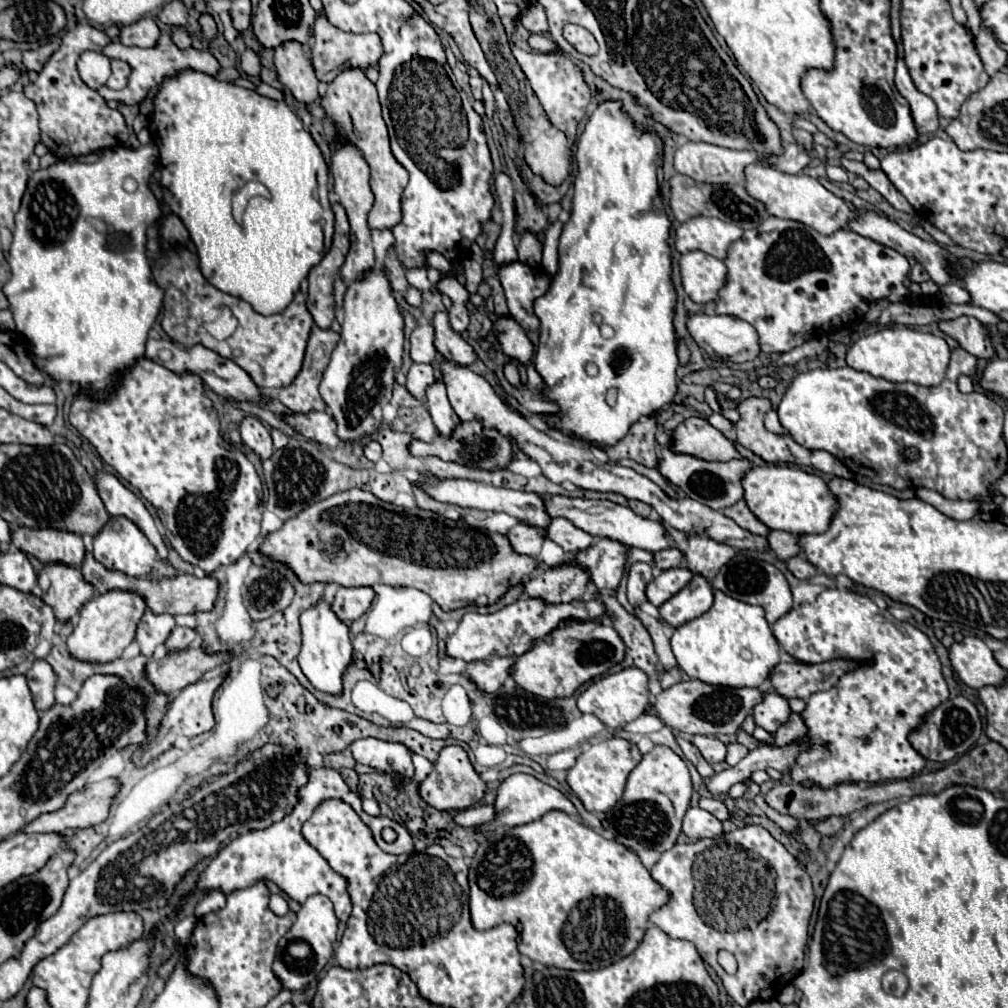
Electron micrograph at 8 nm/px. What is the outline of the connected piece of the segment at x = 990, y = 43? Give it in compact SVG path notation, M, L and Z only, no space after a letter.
M981 26L979 36L975 38L975 46L977 46L979 58L985 66L985 72L989 76L993 76L995 72L999 72L1005 66L1007 52L999 46L999 42L993 38L993 34L989 34L989 30L985 30L983 26Z

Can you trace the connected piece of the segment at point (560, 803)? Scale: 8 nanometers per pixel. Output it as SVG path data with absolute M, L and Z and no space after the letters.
M511 774L507 780L503 780L501 786L497 788L497 798L495 798L493 808L495 808L495 814L497 814L495 820L475 826L475 830L479 834L493 832L499 826L511 826L511 828L515 828L515 826L521 826L521 824L529 824L529 822L539 820L541 816L545 816L551 810L561 810L561 812L577 818L575 806L559 790L551 788L549 784L543 784L541 780L537 780L535 776L529 776L529 774Z

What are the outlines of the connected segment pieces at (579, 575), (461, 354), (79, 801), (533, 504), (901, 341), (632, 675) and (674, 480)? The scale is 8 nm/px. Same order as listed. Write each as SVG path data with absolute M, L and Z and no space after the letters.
M565 564L559 568L543 568L539 576L523 586L527 598L541 598L547 604L577 602L587 590L589 574L577 566Z
M435 312L431 326L435 328L435 348L441 356L445 356L461 366L471 366L477 360L473 348L459 334L455 334L451 330L447 312Z
M115 778L103 780L99 784L89 784L79 792L73 792L65 806L55 812L41 814L33 822L29 822L19 832L39 832L39 834L63 834L65 830L87 828L99 824L107 818L113 796L119 792L119 784Z
M441 480L437 484L431 482L417 482L427 494L431 494L435 500L441 502L451 502L463 508L477 508L477 510L495 510L495 512L507 512L509 516L521 520L521 522L531 522L535 526L547 526L549 524L549 516L545 514L543 502L539 494L531 494L531 492L517 492L517 490L507 490L507 488L495 488L489 484L481 484L481 482L471 482L471 480Z
M881 328L859 336L847 350L847 366L867 372L889 382L913 382L919 386L937 386L945 378L951 350L939 336L925 334L911 328Z
M625 668L621 672L603 676L603 678L595 680L585 692L581 692L581 696L577 698L577 706L581 712L595 714L609 728L619 728L619 726L639 718L645 712L645 708L649 706L647 674L643 670L637 670L637 668Z
M671 438L667 440L665 446L661 446L661 460L657 462L657 470L673 484L679 486L689 498L713 508L713 510L723 510L731 506L733 502L743 498L741 490L741 474L745 470L751 470L749 460L729 460L729 462L707 462L689 454L679 454L671 450Z

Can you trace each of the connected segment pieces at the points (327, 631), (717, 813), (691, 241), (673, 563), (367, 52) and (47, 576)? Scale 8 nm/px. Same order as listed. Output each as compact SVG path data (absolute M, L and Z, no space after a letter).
M323 600L317 606L305 610L301 614L301 630L303 630L303 648L299 654L299 666L307 680L321 692L341 696L343 694L343 674L353 660L353 646L349 642L349 626L341 622L329 604Z
M699 798L699 806L705 808L707 812L711 812L711 814L713 814L715 818L719 818L719 820L727 820L727 818L729 818L727 808L725 808L719 800L715 800L715 798Z
M693 216L675 228L673 240L675 250L681 254L691 250L703 250L721 260L721 254L727 254L731 243L739 240L741 234L743 230L719 218Z
M667 548L661 552L655 552L655 562L653 562L659 570L669 570L669 568L677 568L683 566L683 554L675 548Z
M319 16L315 20L315 32L313 32L313 44L311 44L311 62L315 68L315 74L321 82L325 82L325 76L329 72L341 72L347 68L361 68L367 70L369 66L375 66L379 56L383 54L381 40L377 34L349 34L333 24L325 16Z
M45 566L39 574L39 586L43 590L41 600L53 608L59 622L75 618L79 608L93 598L93 586L89 586L77 568L71 566Z

